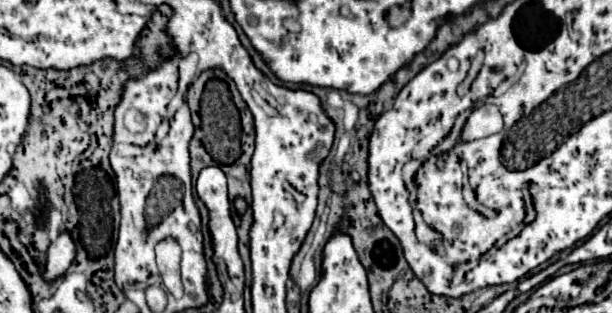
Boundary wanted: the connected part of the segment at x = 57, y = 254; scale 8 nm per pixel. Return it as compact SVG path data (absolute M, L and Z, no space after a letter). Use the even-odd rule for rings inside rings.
M62 231L48 247L48 263L46 263L46 271L44 271L44 279L46 281L54 281L60 275L66 273L66 269L70 267L70 263L76 257L76 245L70 237L68 231Z

